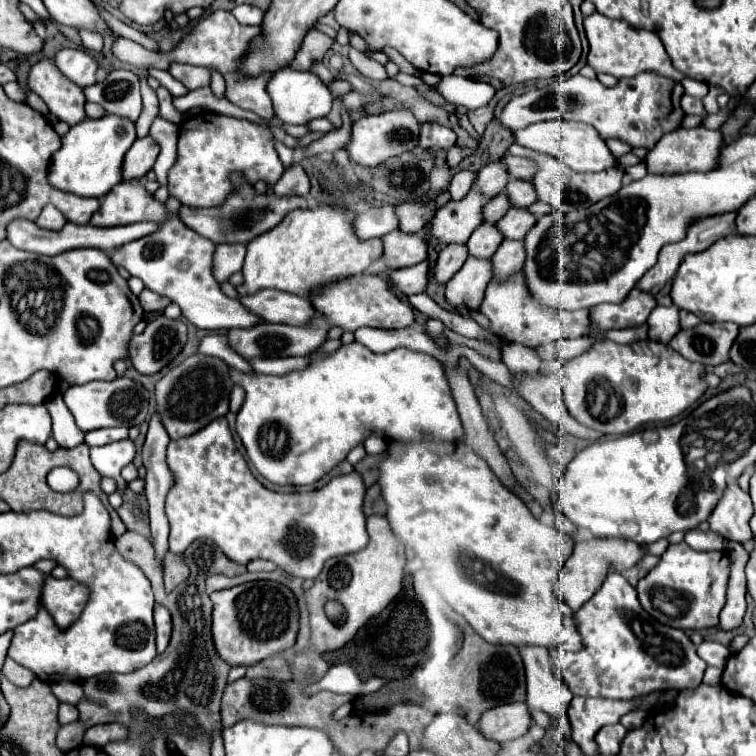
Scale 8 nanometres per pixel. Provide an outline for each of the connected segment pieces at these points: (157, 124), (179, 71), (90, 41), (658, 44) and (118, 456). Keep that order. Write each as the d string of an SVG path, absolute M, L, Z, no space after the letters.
M156 118L150 126L150 136L158 142L160 154L153 166L153 171L158 176L158 184L166 186L166 172L170 166L176 162L176 140L178 140L178 126L164 120Z
M172 62L170 68L168 68L168 72L170 72L176 80L180 80L188 90L198 88L198 86L208 86L208 84L210 84L210 70L208 70L208 68Z
M80 32L80 38L82 38L82 44L86 50L96 52L96 54L102 52L102 38L100 36L96 36L92 32Z
M594 12L592 16L584 18L584 30L586 30L588 44L590 44L588 66L592 66L596 72L612 74L616 78L630 78L630 76L636 76L638 72L644 72L644 70L656 70L656 72L662 72L662 76L668 76L678 82L686 78L682 72L678 72L670 64L670 58L666 56L664 44L654 32L638 30L622 20L606 18L600 12Z
M122 440L118 444L106 444L100 448L90 448L92 466L102 472L102 476L108 476L116 480L120 490L127 489L127 483L121 477L122 466L130 464L136 450L132 440Z

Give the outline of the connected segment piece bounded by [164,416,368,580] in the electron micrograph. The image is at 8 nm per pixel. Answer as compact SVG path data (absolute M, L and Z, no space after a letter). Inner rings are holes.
M216 418L202 430L172 440L168 444L168 466L176 476L176 484L166 496L166 516L170 522L170 552L182 554L194 538L206 536L212 538L222 552L238 562L248 564L256 558L270 560L284 572L298 578L316 578L322 570L324 562L334 556L344 556L362 550L368 544L366 534L366 518L362 512L362 496L366 492L362 478L356 472L346 476L332 478L326 486L312 492L296 492L296 494L280 494L266 490L250 472L246 460L236 450L232 440L232 432L226 418Z

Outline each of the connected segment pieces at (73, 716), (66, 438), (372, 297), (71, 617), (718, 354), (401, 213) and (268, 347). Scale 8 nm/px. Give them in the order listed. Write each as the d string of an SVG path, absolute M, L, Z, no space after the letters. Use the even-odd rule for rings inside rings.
M60 703L58 709L58 721L61 725L75 722L79 719L76 706L68 703Z
M50 397L45 406L52 419L52 438L60 448L72 448L84 442L84 432L74 424L74 417L60 399Z
M364 274L352 280L342 280L342 284L332 284L330 288L322 288L324 292L312 296L310 302L322 312L330 324L340 326L342 330L358 330L358 328L384 328L384 330L400 330L414 324L414 310L408 304L402 304L386 276Z
M52 576L44 578L42 602L62 630L68 628L80 616L86 600L88 600L86 586L70 578L66 580L56 580Z
M734 322L724 324L698 324L690 330L678 332L670 346L686 356L688 360L702 362L706 366L716 366L728 362L728 352L738 338L740 326Z
M434 202L426 204L400 204L396 206L396 216L398 216L398 230L406 234L420 232L424 224L428 224L434 216Z
M318 318L318 320L314 320L314 324L310 328L294 328L294 326L286 326L286 324L266 324L264 322L250 330L230 330L226 336L228 336L232 350L236 350L244 360L252 360L252 358L308 356L310 352L314 352L316 348L322 346L322 342L326 340L326 332L328 332L326 322L322 322Z

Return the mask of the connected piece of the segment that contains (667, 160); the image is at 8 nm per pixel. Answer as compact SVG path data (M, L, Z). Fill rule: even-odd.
M680 128L678 132L664 134L658 144L642 158L646 164L646 170L650 174L684 174L684 172L706 172L714 166L714 160L718 160L718 152L722 150L722 136L718 130L706 130L706 128Z

